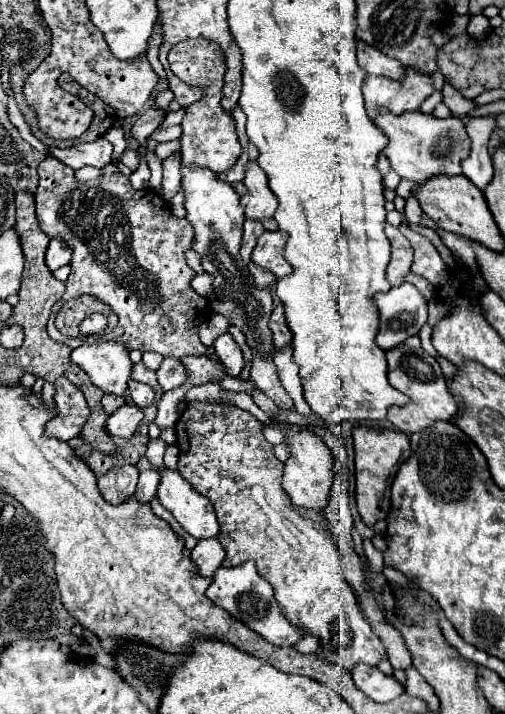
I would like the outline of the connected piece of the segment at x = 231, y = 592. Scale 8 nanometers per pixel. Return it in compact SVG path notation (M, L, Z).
M246 561L240 563L238 567L220 567L214 577L212 577L212 585L206 589L206 597L216 603L218 607L226 609L230 615L234 615L236 619L240 619L244 625L248 625L252 631L260 633L268 643L272 645L280 645L280 647L292 647L296 645L302 637L304 631L300 627L294 627L280 611L276 599L274 599L274 591L270 587L270 583L266 583L266 579L262 579L256 571L256 563L254 561Z

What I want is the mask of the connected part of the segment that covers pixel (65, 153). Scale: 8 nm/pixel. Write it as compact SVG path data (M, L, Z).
M100 137L92 143L76 143L76 145L66 147L66 149L46 145L46 155L62 161L64 165L72 167L74 171L84 167L84 165L102 169L112 161L112 145L104 137Z

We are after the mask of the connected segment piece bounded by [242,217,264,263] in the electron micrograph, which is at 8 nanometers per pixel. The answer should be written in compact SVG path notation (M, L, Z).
M246 217L246 221L244 221L244 247L242 247L242 259L244 259L244 263L250 261L252 249L256 247L256 241L258 241L258 237L260 237L262 233L264 233L262 223Z

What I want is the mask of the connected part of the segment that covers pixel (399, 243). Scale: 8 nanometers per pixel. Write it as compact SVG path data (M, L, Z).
M386 227L386 235L392 243L392 261L388 265L388 277L392 287L404 283L404 275L410 271L412 265L412 247L410 241L400 233L398 227Z

